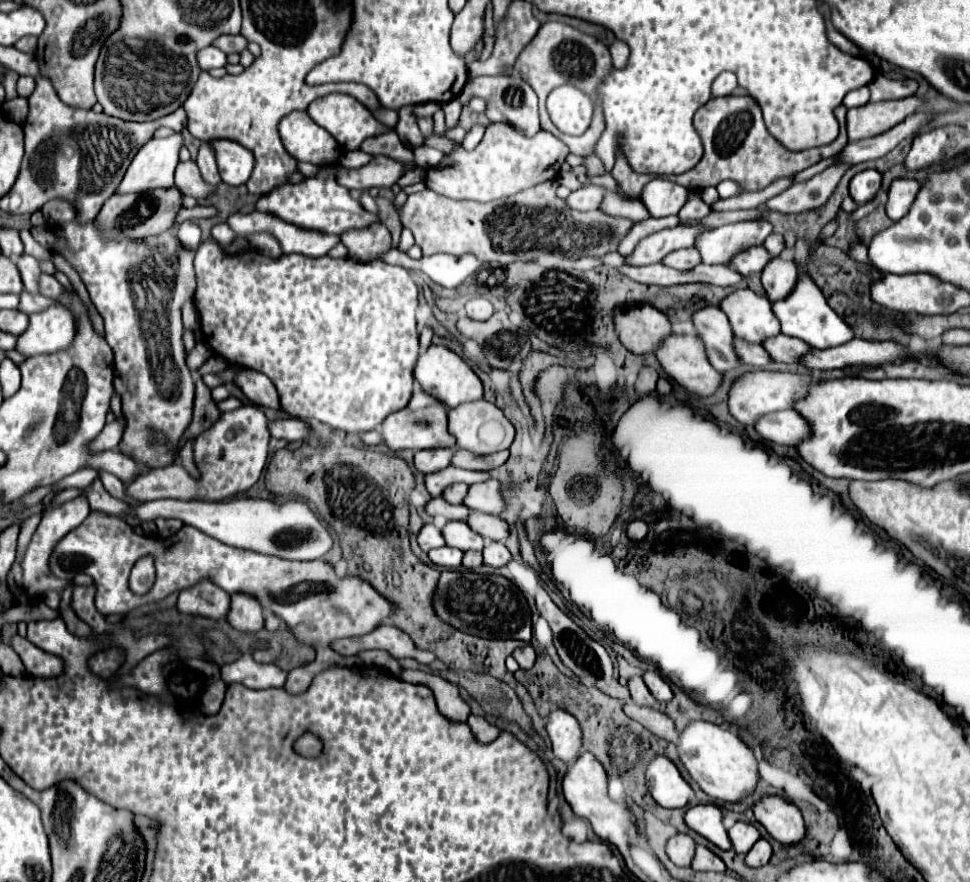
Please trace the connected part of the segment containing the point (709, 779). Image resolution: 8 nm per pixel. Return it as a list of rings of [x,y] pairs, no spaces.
[[[691,721],[679,735],[677,751],[693,781],[713,799],[739,801],[757,783],[757,759],[753,751],[727,727],[709,721]]]

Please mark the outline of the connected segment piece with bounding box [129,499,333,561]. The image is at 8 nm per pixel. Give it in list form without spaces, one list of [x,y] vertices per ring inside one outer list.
[[[161,499],[161,501],[147,501],[147,503],[139,503],[135,507],[129,507],[129,515],[143,521],[155,521],[159,517],[163,519],[179,519],[185,525],[193,525],[201,531],[205,531],[207,535],[233,545],[233,547],[241,547],[241,549],[253,549],[265,555],[275,555],[281,559],[291,559],[291,561],[311,561],[311,559],[321,559],[333,545],[333,539],[327,531],[327,527],[317,519],[317,515],[303,503],[303,501],[287,501],[283,505],[275,505],[271,501],[265,499],[233,499],[233,501],[219,501],[219,503],[211,503],[211,501],[179,501],[179,499]]]

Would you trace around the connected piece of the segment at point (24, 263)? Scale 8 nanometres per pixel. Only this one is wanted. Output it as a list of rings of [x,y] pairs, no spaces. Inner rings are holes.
[[[21,255],[21,259],[17,261],[17,267],[19,267],[21,279],[23,279],[25,291],[39,293],[39,277],[43,273],[41,267],[39,267],[39,261],[33,259],[31,255]]]

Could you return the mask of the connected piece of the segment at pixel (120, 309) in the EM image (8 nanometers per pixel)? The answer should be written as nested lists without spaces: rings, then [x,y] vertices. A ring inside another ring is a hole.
[[[75,217],[69,223],[61,223],[53,227],[53,233],[65,241],[65,247],[59,251],[61,257],[79,273],[81,281],[85,283],[93,305],[101,313],[105,321],[105,339],[109,347],[115,353],[115,391],[121,395],[123,401],[123,415],[127,417],[127,429],[123,435],[123,441],[119,443],[121,451],[125,455],[131,455],[133,459],[145,463],[149,469],[165,467],[173,459],[173,447],[179,443],[185,427],[191,421],[191,409],[193,409],[193,395],[195,395],[195,383],[191,377],[191,371],[185,365],[183,359],[183,323],[181,323],[181,307],[185,301],[191,301],[195,295],[197,279],[193,271],[193,255],[195,249],[187,249],[175,233],[163,231],[161,235],[149,237],[149,239],[125,239],[125,241],[111,241],[103,237],[103,231],[99,223],[87,221],[81,223],[79,217]],[[161,429],[169,437],[169,445],[151,445],[149,443],[149,431]]]

